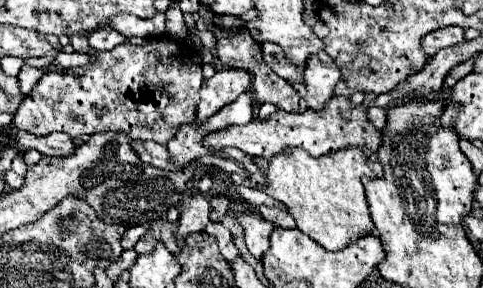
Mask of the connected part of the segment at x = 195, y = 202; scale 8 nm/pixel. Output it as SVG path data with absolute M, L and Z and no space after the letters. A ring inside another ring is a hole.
M202 194L184 196L180 202L180 220L178 220L176 236L188 238L190 234L202 232L206 228L206 224L210 222L208 220L210 210L212 210L212 206Z

